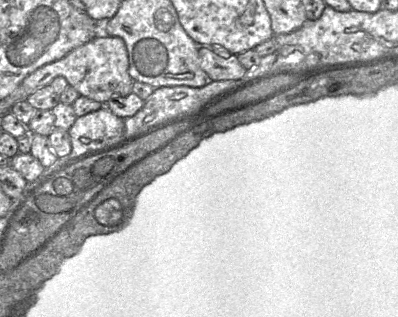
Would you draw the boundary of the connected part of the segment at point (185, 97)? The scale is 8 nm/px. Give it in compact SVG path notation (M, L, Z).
M277 51L273 54L262 56L260 65L253 70L247 70L241 79L211 81L202 87L172 86L156 88L147 100L145 100L143 107L136 114L124 118L124 140L131 140L156 127L196 114L218 97L234 90L251 79L268 73L276 61L276 58Z

